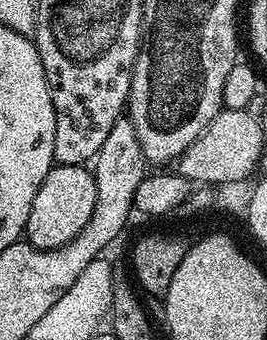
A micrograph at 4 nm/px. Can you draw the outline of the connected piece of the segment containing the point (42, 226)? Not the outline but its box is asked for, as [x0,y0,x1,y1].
[25,166,96,250]

